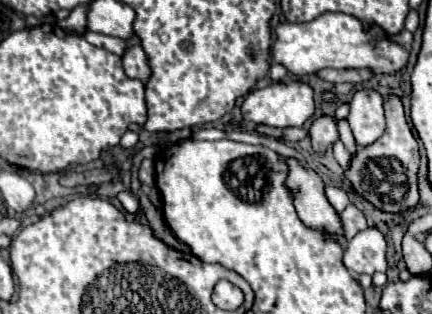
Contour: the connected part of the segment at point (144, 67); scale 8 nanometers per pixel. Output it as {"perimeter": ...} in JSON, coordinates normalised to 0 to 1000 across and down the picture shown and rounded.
{"perimeter":[[[299,146],[289,159],[285,217],[299,248],[322,248],[331,261],[345,248],[345,204],[340,204],[340,178],[326,146]]]}

